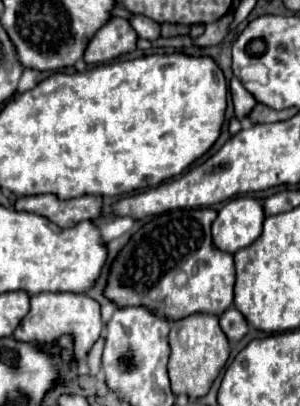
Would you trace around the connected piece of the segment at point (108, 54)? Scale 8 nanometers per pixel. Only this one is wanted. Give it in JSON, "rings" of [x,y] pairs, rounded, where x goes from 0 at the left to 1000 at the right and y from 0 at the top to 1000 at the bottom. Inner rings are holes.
{"rings":[[[370,44],[297,103],[277,148],[290,158],[350,158],[457,118],[457,79],[410,44]]]}

